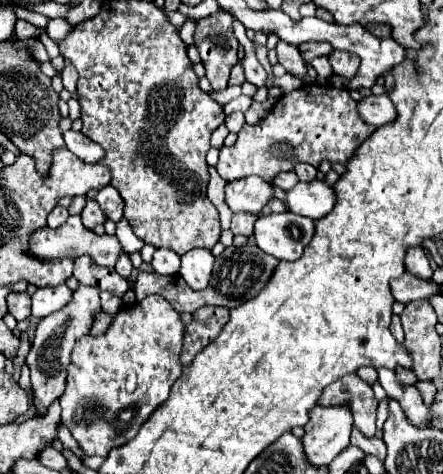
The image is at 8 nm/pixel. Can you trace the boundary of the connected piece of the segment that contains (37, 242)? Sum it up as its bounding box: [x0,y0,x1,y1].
[29,215,121,267]

